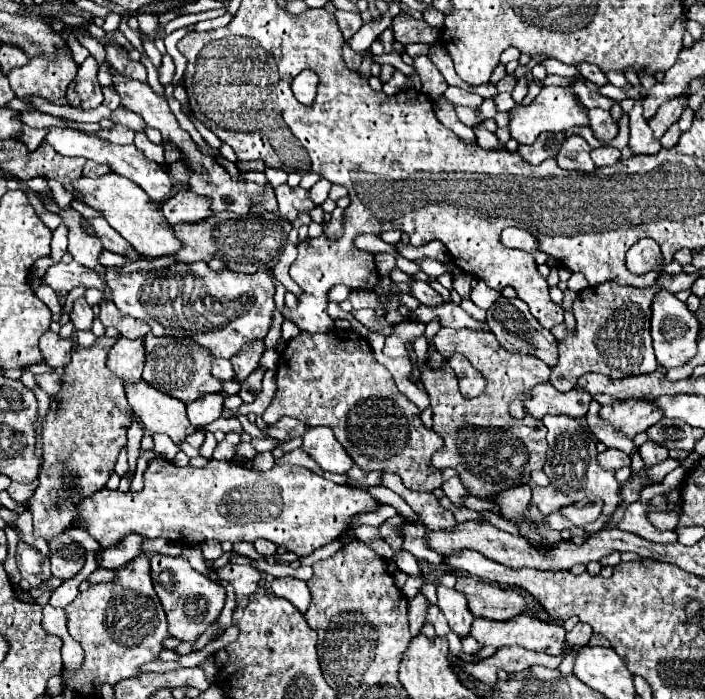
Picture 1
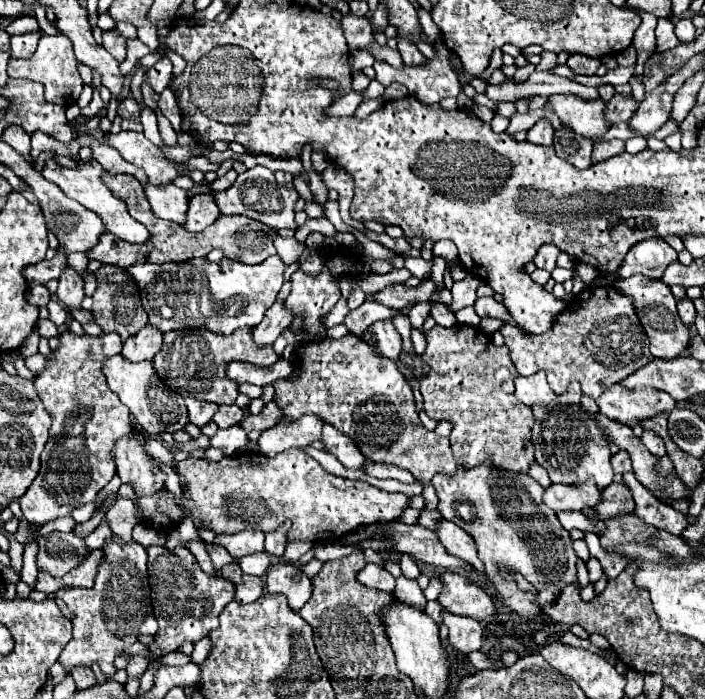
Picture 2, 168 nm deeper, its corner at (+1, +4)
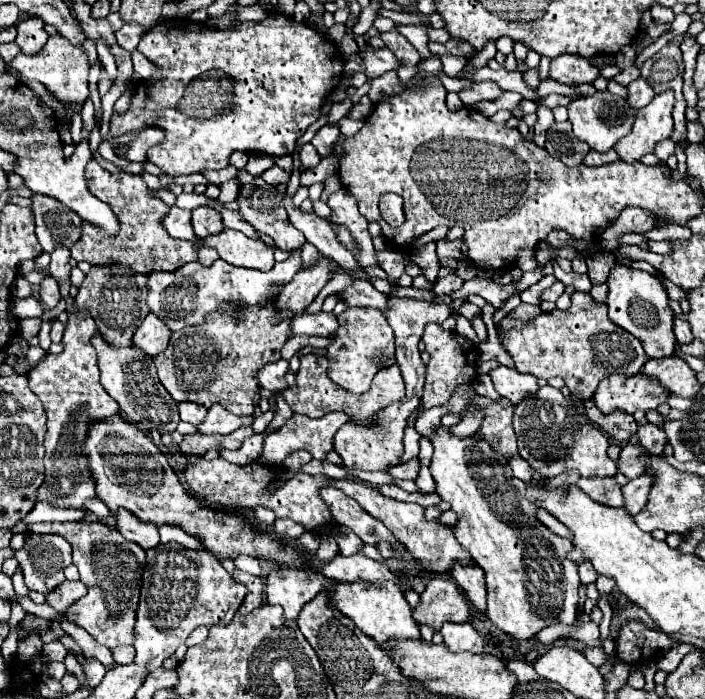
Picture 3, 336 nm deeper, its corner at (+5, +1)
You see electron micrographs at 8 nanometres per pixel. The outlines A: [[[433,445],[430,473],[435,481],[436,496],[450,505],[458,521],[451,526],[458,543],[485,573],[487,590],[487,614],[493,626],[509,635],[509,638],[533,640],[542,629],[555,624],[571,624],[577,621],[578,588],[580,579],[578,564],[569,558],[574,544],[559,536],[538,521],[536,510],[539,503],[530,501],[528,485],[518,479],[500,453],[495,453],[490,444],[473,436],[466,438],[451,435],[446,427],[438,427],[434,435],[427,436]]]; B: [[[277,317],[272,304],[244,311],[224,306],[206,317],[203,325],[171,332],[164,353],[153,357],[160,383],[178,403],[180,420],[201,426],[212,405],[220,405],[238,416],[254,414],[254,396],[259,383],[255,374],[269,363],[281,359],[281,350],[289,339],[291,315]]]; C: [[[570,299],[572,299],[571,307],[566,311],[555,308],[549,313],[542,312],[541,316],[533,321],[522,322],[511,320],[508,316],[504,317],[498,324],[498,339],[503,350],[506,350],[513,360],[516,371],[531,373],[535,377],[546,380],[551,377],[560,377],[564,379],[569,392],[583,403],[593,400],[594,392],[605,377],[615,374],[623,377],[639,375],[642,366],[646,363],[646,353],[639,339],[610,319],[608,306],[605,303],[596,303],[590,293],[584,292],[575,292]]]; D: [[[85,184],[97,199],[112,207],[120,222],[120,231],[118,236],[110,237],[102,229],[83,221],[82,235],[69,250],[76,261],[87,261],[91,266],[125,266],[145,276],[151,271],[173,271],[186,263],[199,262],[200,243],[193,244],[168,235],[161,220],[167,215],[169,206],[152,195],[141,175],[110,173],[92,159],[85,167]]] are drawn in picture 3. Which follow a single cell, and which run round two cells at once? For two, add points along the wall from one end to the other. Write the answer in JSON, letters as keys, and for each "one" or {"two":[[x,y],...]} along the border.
{"A":"one","B":{"two":[[178,403],[191,401],[203,404],[207,408]]},"C":"one","D":"one"}

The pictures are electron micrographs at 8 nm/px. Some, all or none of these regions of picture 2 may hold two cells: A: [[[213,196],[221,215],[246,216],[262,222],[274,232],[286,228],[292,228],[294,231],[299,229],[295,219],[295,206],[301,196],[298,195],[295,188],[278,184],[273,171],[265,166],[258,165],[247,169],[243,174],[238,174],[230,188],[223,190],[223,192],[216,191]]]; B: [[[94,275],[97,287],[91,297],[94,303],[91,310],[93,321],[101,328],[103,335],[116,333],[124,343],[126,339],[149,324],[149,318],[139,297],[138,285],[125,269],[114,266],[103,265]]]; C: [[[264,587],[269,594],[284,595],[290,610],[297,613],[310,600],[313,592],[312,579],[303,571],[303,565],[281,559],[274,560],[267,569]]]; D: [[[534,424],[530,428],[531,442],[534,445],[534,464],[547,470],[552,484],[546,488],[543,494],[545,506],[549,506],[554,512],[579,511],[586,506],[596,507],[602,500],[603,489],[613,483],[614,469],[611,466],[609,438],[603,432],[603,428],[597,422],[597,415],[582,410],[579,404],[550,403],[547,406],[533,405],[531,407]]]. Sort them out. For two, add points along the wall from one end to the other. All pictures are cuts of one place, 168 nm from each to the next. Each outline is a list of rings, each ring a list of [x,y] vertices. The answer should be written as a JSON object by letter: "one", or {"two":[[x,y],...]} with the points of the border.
{"A":"one","B":"one","C":"one","D":{"two":[[552,483],[576,484],[590,477],[602,491]]}}

